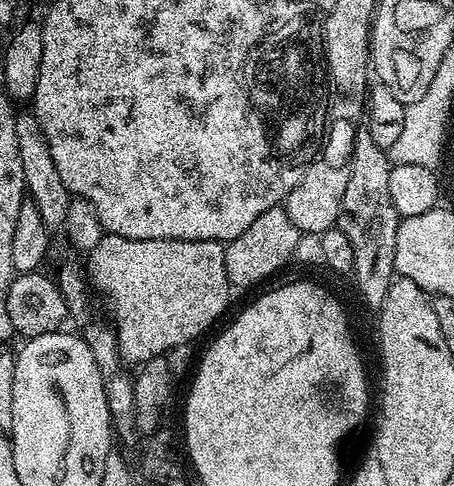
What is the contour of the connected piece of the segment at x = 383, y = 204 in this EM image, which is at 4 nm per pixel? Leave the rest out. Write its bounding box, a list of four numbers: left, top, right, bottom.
[338,126,402,310]

